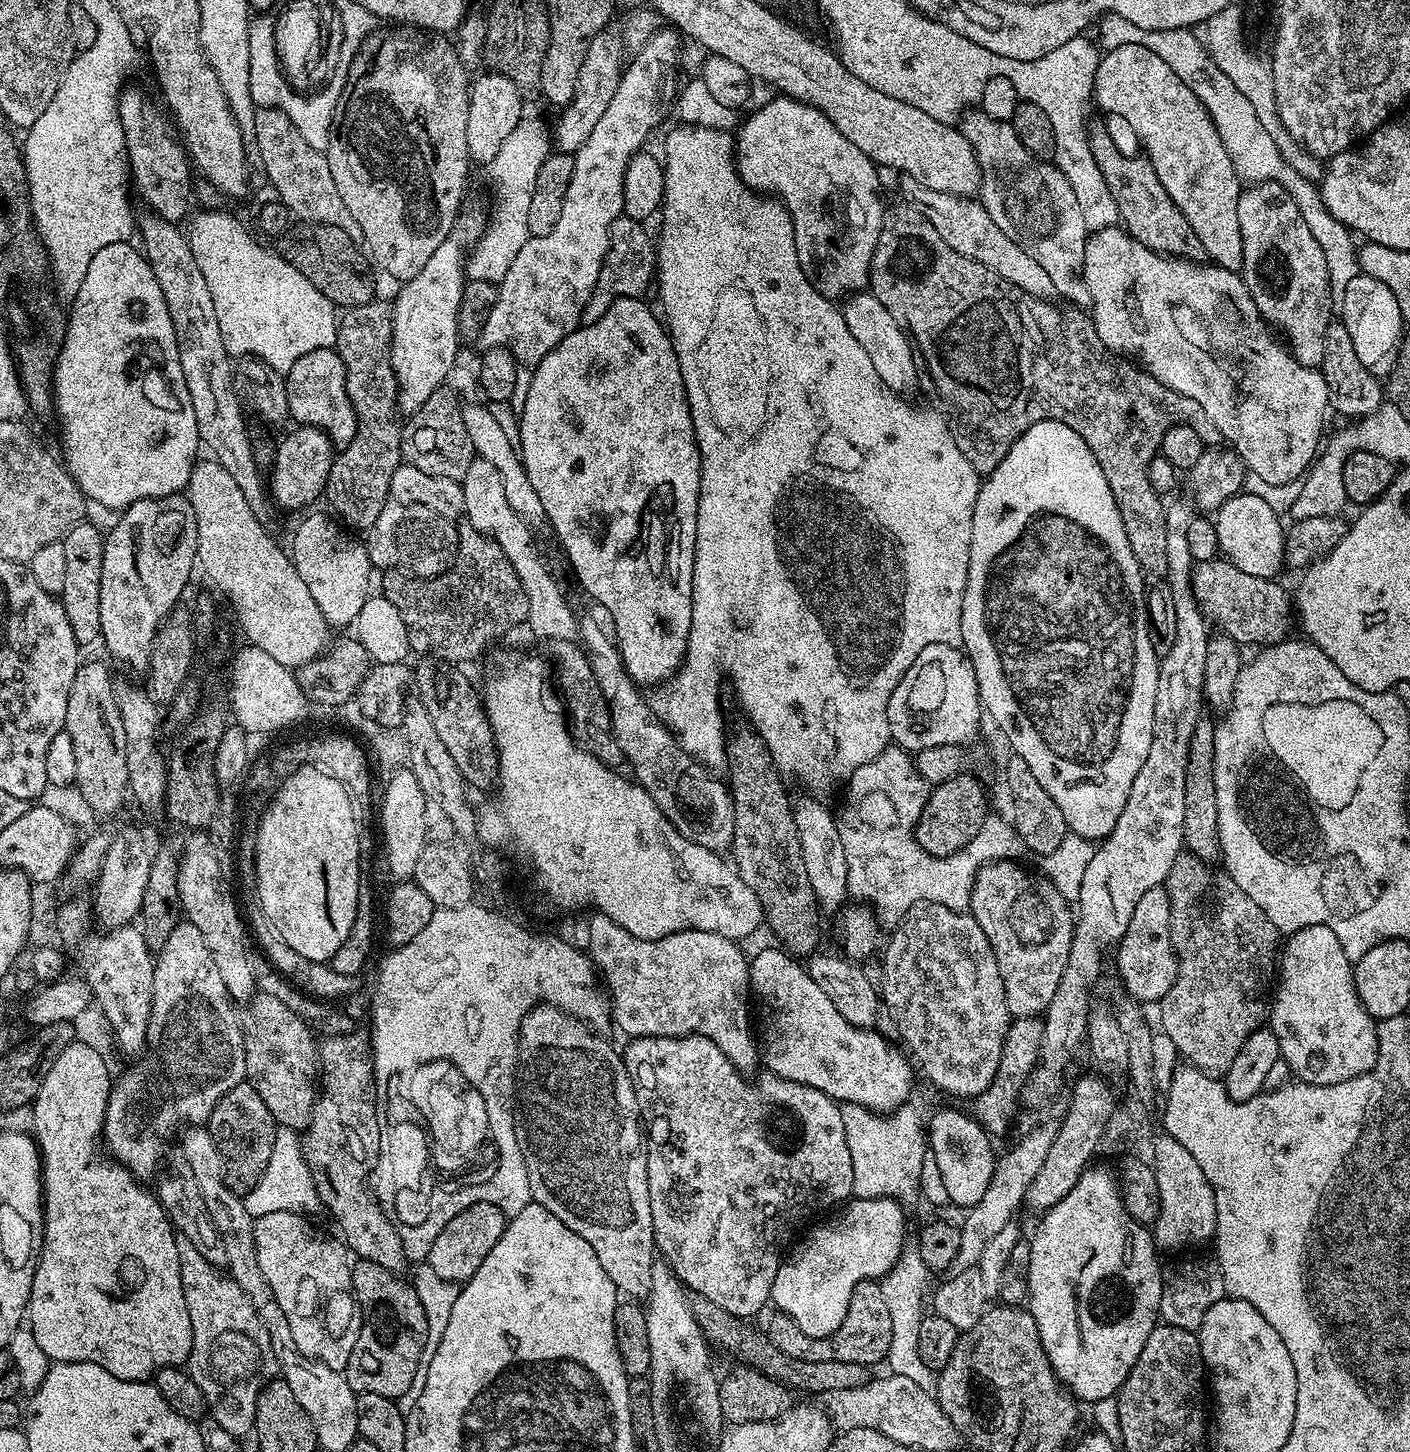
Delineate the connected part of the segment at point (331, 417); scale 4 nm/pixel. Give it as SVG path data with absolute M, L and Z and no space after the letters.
M335 347L310 350L310 354L302 354L302 358L298 358L298 362L294 362L294 366L290 366L284 385L286 386L288 415L293 421L296 419L297 425L309 424L320 428L328 435L333 449L336 450L342 450L346 446L350 446L350 442L354 442L356 415L354 414L354 406L346 394L346 366Z

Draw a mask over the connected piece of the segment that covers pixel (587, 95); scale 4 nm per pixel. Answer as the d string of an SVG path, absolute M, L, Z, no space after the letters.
M612 31L600 32L590 42L582 70L578 70L578 86L574 86L574 98L559 109L556 129L553 127L550 132L557 152L574 154L586 146L586 138L590 138L594 126L598 126L602 114L606 114L606 106L610 106L610 98L614 98L614 90L618 90L622 75L622 60L620 64L620 56L616 53L620 48L620 36Z

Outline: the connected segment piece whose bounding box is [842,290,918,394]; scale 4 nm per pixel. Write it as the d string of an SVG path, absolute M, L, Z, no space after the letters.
M868 290L847 297L842 311L846 326L850 326L850 334L854 334L866 354L870 354L870 362L874 370L878 370L878 378L882 378L890 391L904 394L918 376L916 354L908 335L898 326L898 322L894 322L894 314L890 314L890 310L886 310L886 306L882 306L882 302L878 302L878 298L874 298Z

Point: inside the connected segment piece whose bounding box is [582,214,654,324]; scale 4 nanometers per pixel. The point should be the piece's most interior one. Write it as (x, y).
(628, 267)

